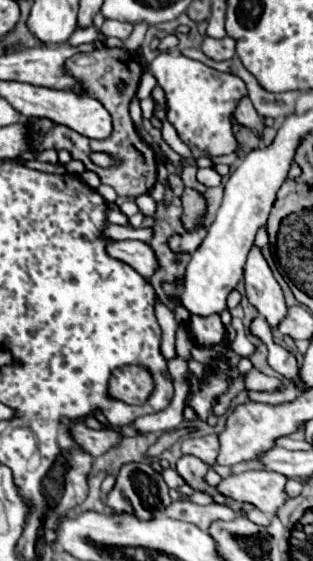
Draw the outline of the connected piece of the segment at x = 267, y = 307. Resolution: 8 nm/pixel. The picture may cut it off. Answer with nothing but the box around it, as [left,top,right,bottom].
[244,246,288,330]

